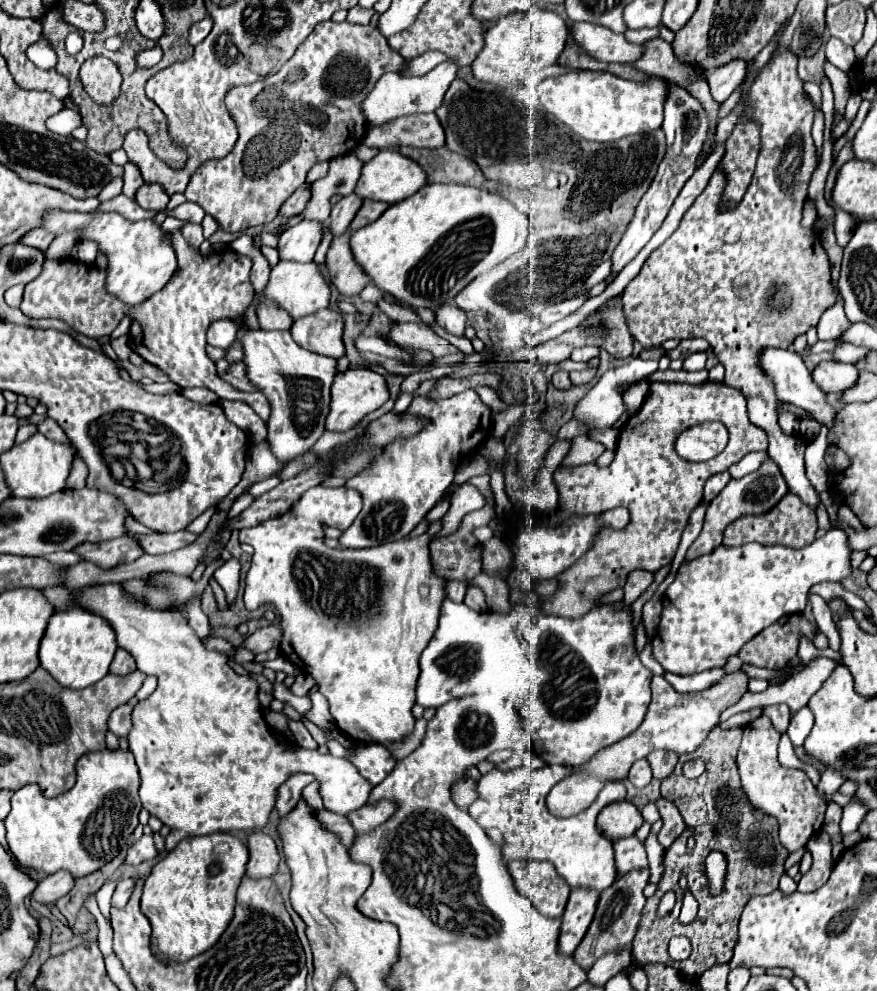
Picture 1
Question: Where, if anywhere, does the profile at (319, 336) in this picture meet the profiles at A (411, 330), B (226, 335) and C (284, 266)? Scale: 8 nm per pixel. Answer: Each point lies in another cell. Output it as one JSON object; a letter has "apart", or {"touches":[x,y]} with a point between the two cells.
{"A":"apart","B":"apart","C":{"touches":[311,313]}}

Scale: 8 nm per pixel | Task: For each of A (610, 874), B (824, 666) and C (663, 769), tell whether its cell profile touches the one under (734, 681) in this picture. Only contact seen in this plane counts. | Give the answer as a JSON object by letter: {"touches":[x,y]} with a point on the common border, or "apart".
{"A":{"touches":[580,811]},"B":{"touches":[730,706]},"C":{"touches":[662,749]}}

